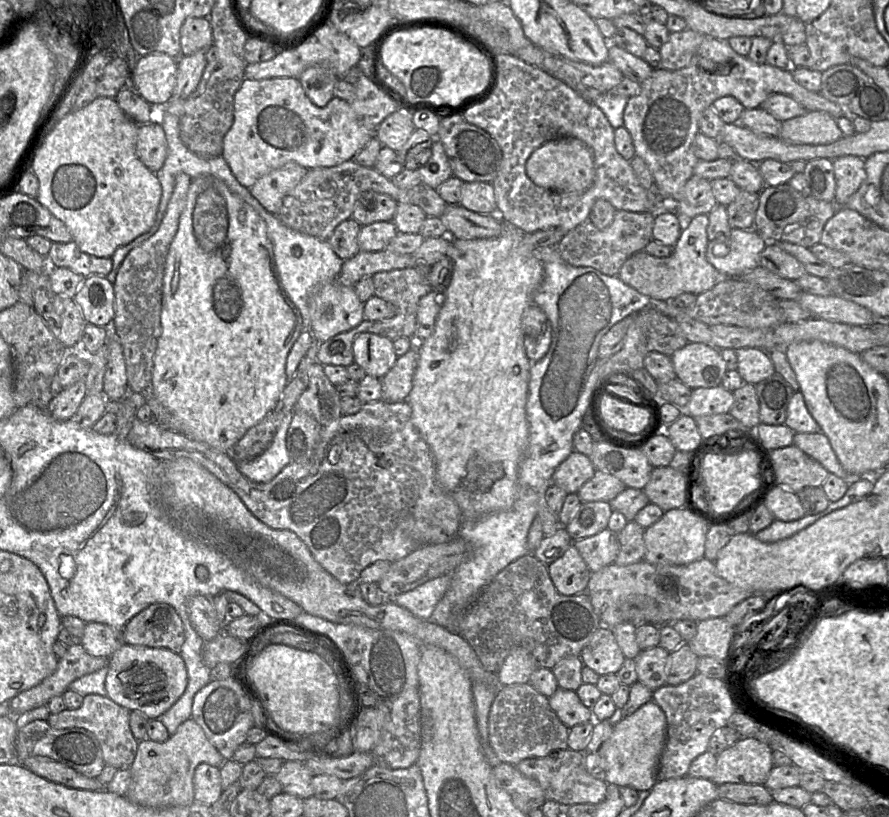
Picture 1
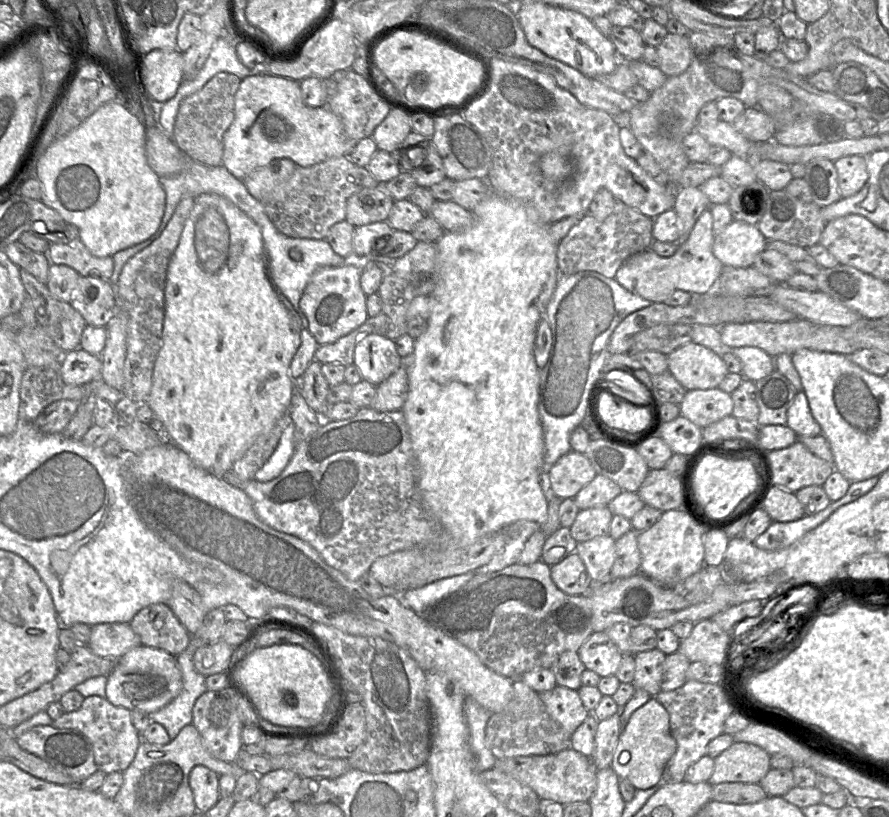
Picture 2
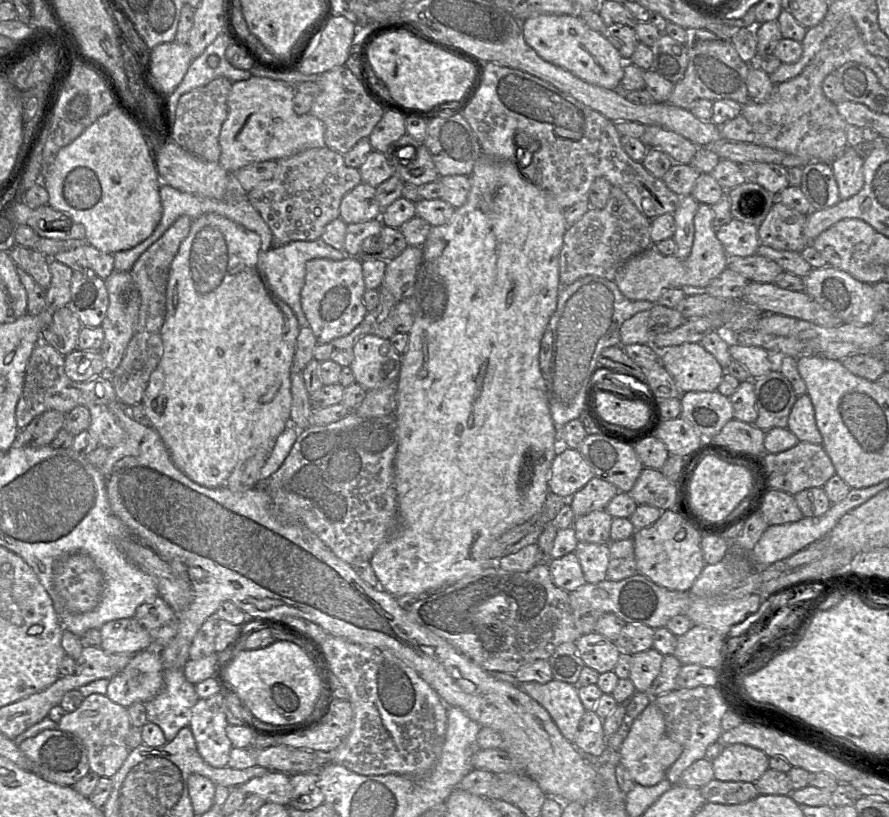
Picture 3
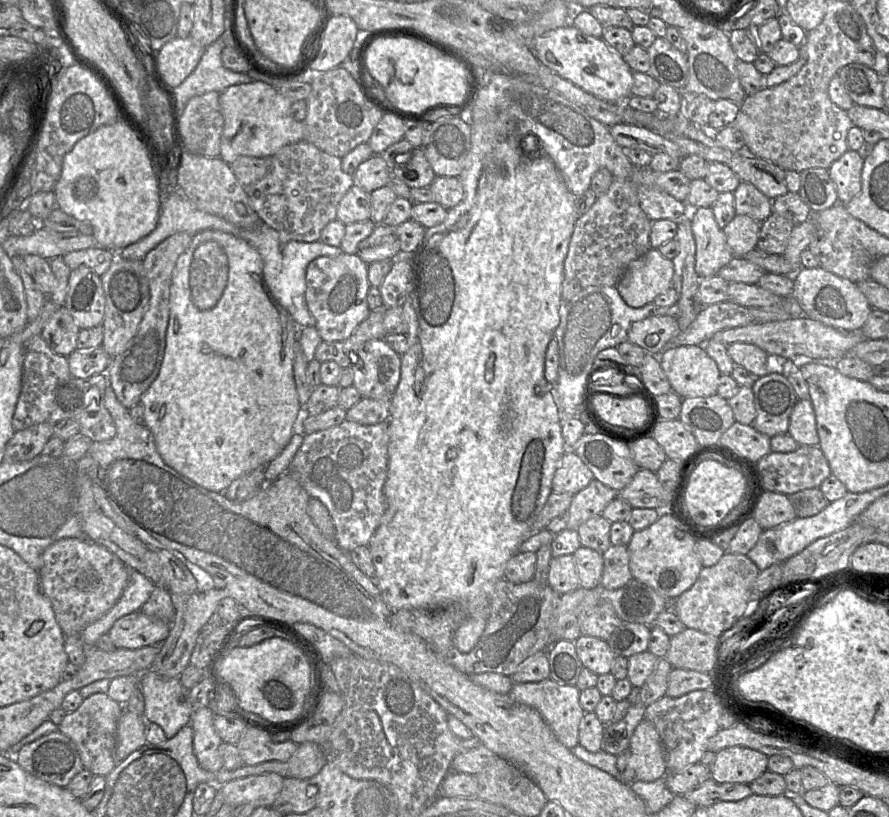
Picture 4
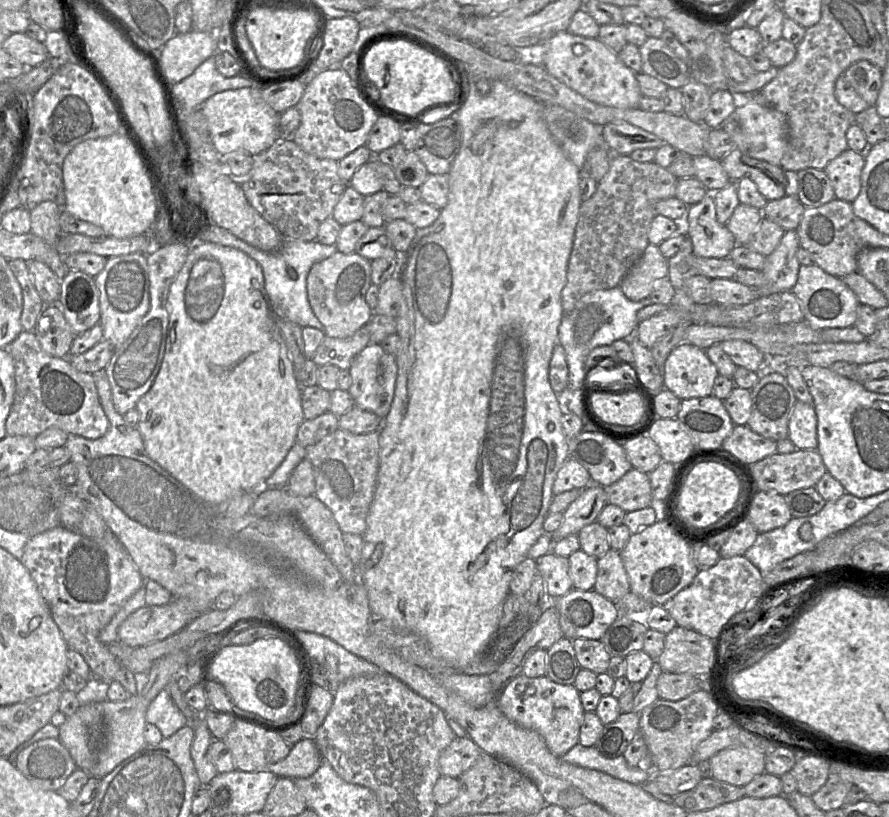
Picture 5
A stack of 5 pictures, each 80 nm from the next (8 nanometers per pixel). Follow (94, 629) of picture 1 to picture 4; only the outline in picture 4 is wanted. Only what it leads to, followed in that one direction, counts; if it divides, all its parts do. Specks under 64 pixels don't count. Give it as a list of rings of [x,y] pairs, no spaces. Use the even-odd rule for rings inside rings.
[[[135,611],[117,619],[107,634],[116,648],[136,649],[162,643],[168,636],[170,626],[171,621]]]

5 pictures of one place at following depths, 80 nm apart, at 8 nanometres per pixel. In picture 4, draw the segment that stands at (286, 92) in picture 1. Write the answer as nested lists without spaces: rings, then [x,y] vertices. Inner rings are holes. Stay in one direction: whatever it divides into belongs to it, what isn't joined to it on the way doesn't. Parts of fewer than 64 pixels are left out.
[[[262,81],[229,86],[219,96],[224,118],[219,157],[231,164],[239,156],[271,157],[288,144],[305,140],[306,125],[290,115],[293,102]]]

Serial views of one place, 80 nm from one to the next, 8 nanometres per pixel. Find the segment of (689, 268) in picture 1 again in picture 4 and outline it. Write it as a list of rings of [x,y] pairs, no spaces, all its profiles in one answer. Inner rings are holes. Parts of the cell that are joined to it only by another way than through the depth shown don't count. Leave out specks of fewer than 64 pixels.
[[[712,207],[690,209],[689,215],[696,244],[695,271],[700,279],[715,276],[734,257],[726,236],[717,225]],[[651,248],[628,266],[616,288],[628,306],[640,308],[672,287],[673,274],[672,260]]]

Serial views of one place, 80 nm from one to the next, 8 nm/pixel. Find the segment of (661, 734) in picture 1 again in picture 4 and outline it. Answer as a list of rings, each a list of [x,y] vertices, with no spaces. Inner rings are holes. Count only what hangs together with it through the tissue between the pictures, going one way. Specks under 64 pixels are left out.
[[[645,718],[640,721],[630,739],[628,749],[631,752],[631,767],[635,770],[636,780],[652,782],[667,774],[665,749],[660,735],[651,721]]]

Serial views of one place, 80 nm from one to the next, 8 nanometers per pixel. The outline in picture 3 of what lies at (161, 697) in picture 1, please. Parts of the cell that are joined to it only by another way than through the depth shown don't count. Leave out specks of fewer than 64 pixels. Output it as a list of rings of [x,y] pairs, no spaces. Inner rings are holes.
[[[158,648],[139,651],[119,673],[109,679],[105,695],[124,707],[135,702],[145,704],[162,689],[163,671]]]

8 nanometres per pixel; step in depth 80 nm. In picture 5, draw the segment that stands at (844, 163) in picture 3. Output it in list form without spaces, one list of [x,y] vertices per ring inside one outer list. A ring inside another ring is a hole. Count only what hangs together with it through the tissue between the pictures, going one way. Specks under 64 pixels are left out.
[[[848,148],[827,164],[824,171],[837,199],[852,203],[857,198],[861,190],[864,163],[859,152]]]

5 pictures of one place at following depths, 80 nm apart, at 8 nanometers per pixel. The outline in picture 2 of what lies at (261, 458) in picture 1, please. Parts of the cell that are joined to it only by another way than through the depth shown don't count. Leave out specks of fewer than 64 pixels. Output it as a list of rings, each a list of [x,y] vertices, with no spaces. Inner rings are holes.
[[[294,423],[283,430],[276,449],[266,463],[256,472],[254,480],[267,482],[276,478],[288,465],[294,453]]]

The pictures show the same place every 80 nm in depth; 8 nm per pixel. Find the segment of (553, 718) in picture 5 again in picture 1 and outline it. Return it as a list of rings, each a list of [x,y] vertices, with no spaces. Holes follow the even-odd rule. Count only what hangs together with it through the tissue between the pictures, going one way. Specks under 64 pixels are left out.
[[[558,687],[548,701],[551,709],[568,729],[595,721],[591,710],[582,704],[575,691]]]

